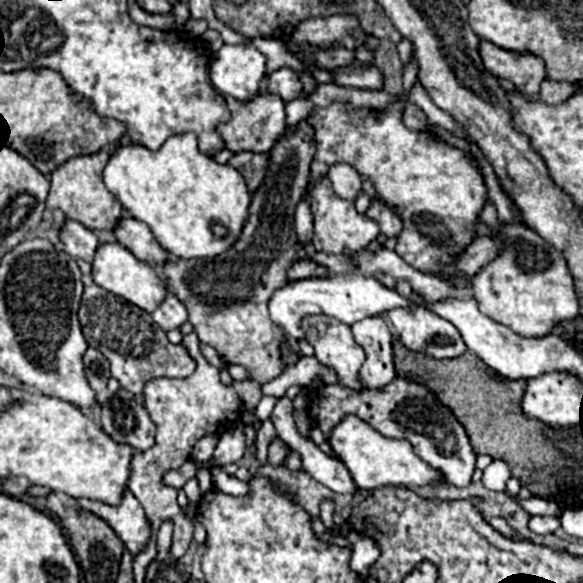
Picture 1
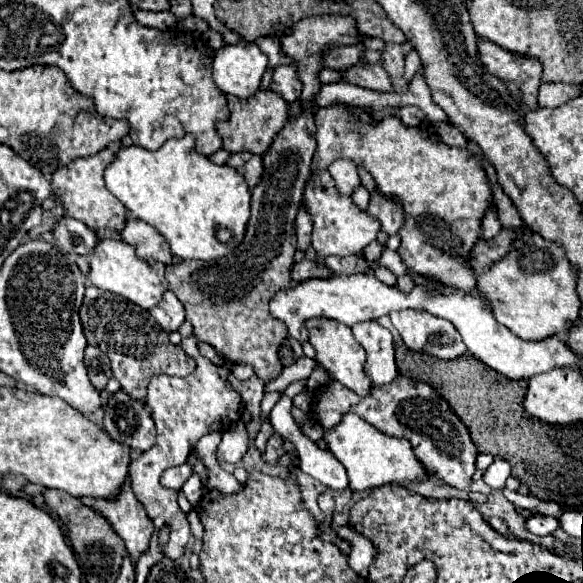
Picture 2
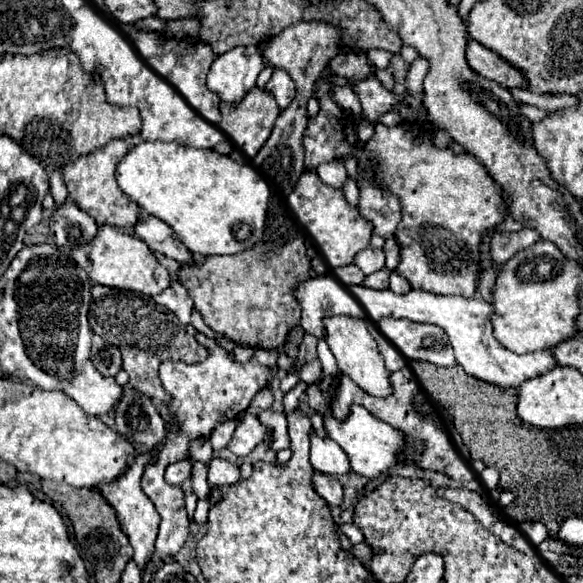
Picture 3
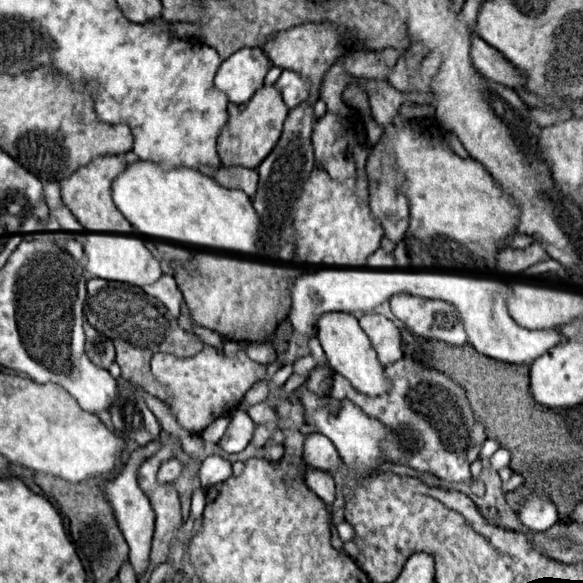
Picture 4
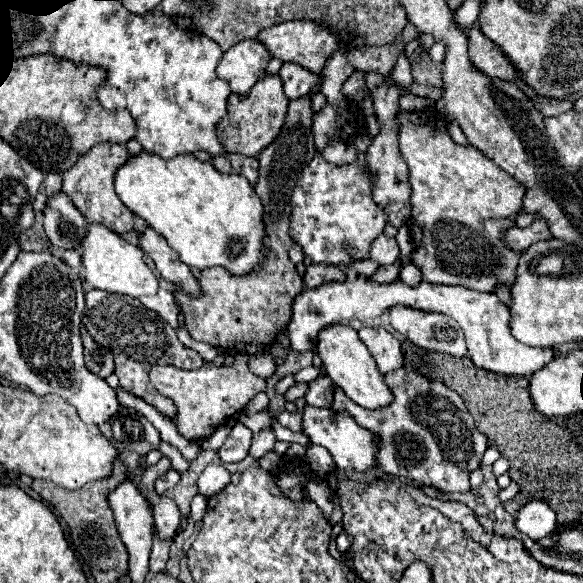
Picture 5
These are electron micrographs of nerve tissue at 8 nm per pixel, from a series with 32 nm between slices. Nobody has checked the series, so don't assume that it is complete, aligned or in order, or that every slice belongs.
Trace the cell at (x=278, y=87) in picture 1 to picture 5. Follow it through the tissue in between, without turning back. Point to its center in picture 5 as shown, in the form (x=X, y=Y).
(x=299, y=82)

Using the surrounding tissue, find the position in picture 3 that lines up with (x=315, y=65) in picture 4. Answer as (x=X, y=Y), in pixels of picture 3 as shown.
(x=307, y=65)

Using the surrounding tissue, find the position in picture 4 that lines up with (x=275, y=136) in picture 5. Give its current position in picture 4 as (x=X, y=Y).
(x=274, y=146)

